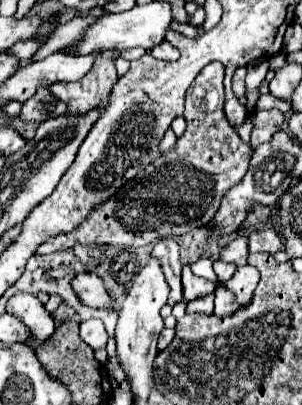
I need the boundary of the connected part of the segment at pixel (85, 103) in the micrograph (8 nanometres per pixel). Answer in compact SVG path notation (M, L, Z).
M117 51L101 53L83 79L73 83L53 83L53 87L49 87L51 93L67 103L69 113L91 111L109 97L113 83L117 83L115 71L117 57L119 57Z

